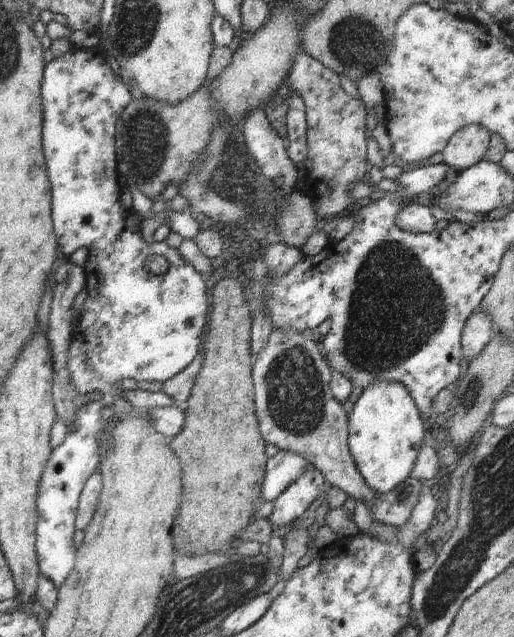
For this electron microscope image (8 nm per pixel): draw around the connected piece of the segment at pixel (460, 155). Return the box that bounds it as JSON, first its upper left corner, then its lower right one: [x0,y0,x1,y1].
[442,124,490,172]

